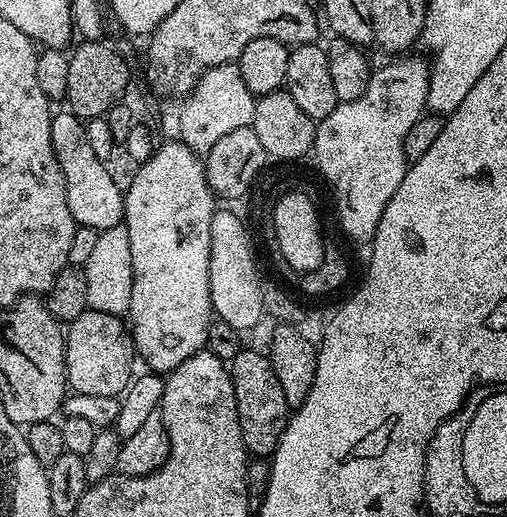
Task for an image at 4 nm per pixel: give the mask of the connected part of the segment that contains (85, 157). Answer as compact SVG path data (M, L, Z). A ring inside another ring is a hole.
M67 108L61 110L61 114L53 113L50 140L58 168L62 168L62 176L66 180L66 204L70 204L70 216L74 216L77 227L85 226L97 231L121 225L124 220L122 186L116 183L115 176L108 171L109 163L98 160L80 117Z

